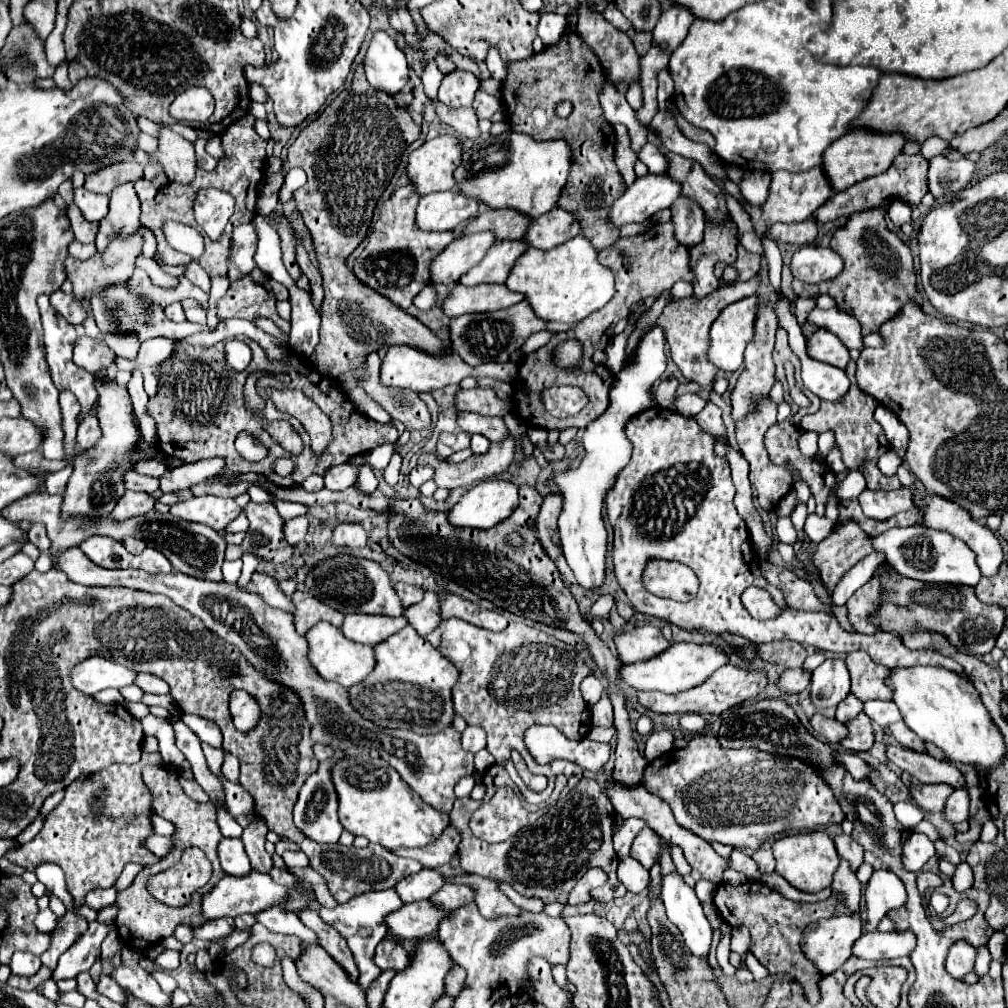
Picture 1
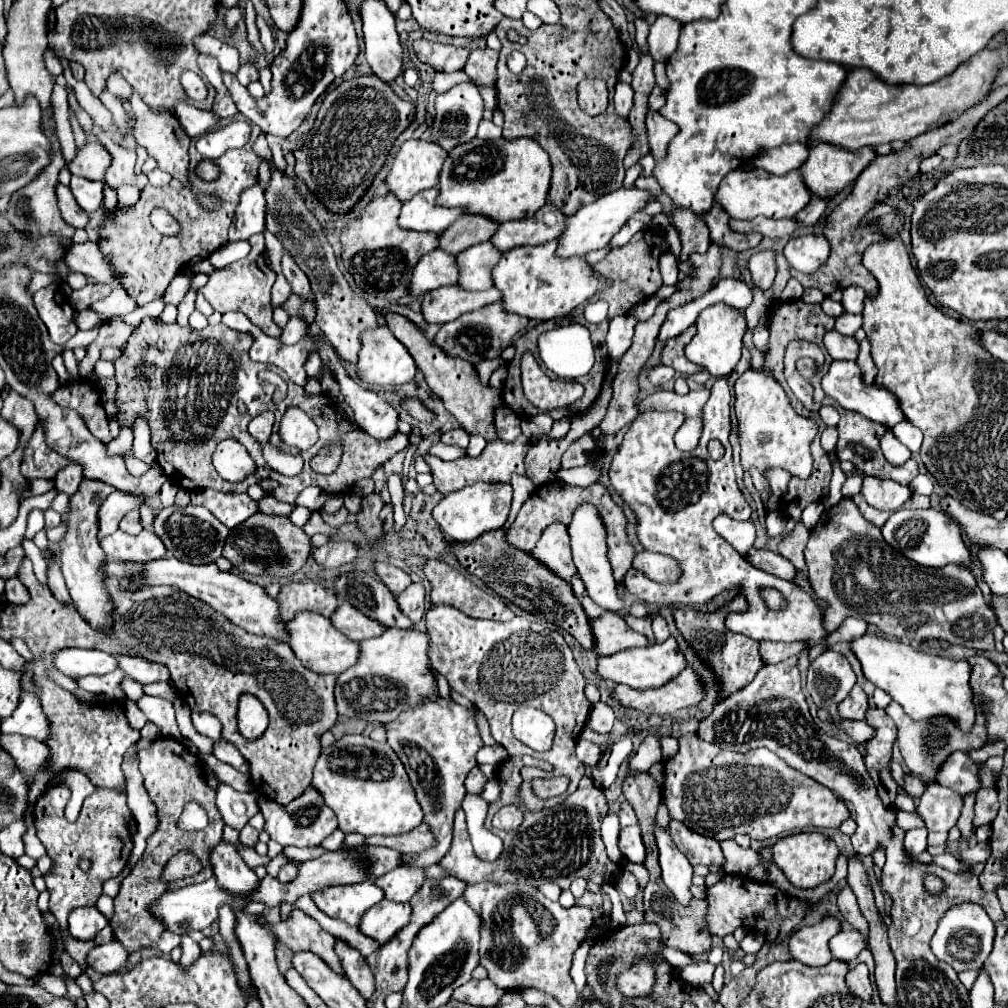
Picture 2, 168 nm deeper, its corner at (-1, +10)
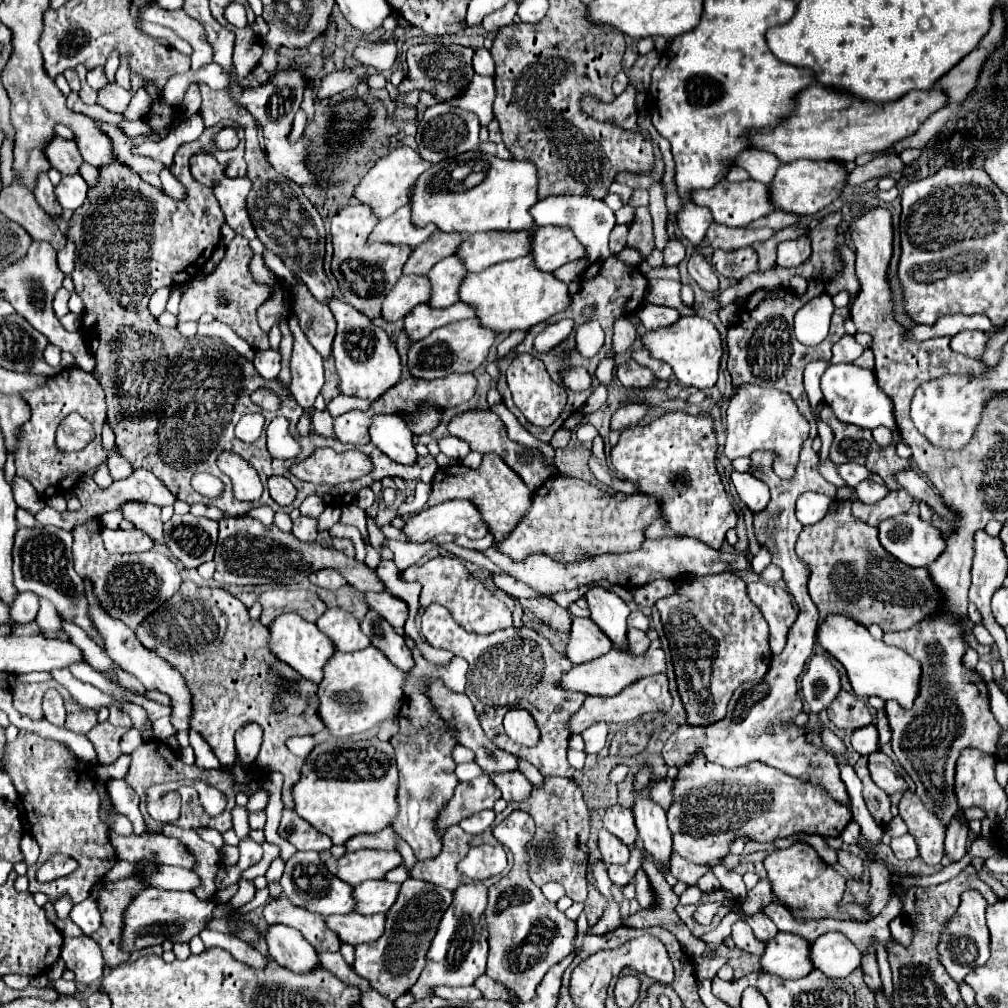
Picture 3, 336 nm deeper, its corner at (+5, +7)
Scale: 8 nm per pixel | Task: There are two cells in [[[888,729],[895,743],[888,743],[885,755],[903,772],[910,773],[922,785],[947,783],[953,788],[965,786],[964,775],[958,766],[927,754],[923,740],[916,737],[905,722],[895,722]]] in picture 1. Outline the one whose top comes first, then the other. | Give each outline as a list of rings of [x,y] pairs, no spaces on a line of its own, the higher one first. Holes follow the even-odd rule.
[[[902,720],[893,723],[888,729],[894,736],[895,743],[901,744],[902,747],[915,750],[919,753],[926,752],[923,740],[916,737],[913,731],[911,731]]]
[[[888,743],[886,747],[887,759],[903,772],[910,773],[922,785],[947,783],[953,788],[965,786],[964,775],[952,762],[940,761],[926,752],[919,753],[898,743]]]

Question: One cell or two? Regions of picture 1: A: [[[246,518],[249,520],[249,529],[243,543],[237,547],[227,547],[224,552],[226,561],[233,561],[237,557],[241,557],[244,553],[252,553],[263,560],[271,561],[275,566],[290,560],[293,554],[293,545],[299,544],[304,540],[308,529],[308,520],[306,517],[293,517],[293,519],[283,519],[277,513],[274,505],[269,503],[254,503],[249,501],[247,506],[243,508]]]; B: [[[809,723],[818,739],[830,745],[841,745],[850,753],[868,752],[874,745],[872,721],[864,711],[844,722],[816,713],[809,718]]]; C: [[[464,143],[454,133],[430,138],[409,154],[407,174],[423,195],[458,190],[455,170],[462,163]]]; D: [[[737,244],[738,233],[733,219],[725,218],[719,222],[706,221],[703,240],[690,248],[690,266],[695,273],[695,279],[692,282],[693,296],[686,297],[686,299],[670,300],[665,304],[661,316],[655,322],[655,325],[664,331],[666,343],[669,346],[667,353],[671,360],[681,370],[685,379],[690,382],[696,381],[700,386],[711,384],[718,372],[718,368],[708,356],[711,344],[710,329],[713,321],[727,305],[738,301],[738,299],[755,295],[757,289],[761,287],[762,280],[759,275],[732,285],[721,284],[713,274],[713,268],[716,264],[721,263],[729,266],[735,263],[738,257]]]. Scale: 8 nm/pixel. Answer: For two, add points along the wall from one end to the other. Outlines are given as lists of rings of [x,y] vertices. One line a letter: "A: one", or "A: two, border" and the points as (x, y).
A: two, border (284, 520), (282, 523), (283, 538), (291, 546)
B: two, border (842, 722), (841, 724), (846, 729), (846, 734), (839, 744)
C: one
D: two, border (722, 284), (702, 297), (693, 296)

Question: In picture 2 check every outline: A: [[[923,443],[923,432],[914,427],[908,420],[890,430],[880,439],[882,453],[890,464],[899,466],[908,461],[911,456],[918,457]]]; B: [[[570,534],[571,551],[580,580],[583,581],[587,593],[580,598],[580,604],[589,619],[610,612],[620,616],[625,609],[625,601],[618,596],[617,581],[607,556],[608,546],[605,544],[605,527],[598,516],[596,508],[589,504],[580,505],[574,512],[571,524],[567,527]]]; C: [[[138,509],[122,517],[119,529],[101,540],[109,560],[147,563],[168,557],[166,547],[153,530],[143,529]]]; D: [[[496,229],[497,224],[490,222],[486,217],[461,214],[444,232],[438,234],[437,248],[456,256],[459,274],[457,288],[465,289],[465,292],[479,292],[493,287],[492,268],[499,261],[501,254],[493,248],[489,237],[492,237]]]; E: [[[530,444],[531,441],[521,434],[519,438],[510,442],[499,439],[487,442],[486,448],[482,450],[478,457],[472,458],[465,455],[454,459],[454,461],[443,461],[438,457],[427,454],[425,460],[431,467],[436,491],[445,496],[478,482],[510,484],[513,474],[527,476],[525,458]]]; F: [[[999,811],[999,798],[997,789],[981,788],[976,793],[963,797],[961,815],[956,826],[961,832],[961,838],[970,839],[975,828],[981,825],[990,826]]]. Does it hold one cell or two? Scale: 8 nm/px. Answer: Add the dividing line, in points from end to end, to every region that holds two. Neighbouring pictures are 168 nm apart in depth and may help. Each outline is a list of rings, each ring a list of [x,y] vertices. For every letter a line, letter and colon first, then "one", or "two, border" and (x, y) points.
A: two, border (892, 430), (893, 434), (913, 455)
B: two, border (586, 594), (596, 603), (604, 612)
C: two, border (119, 527), (121, 530), (132, 534), (143, 530)
D: two, border (488, 240), (469, 246), (455, 255)
E: one
F: two, border (975, 793), (972, 820), (975, 827)

